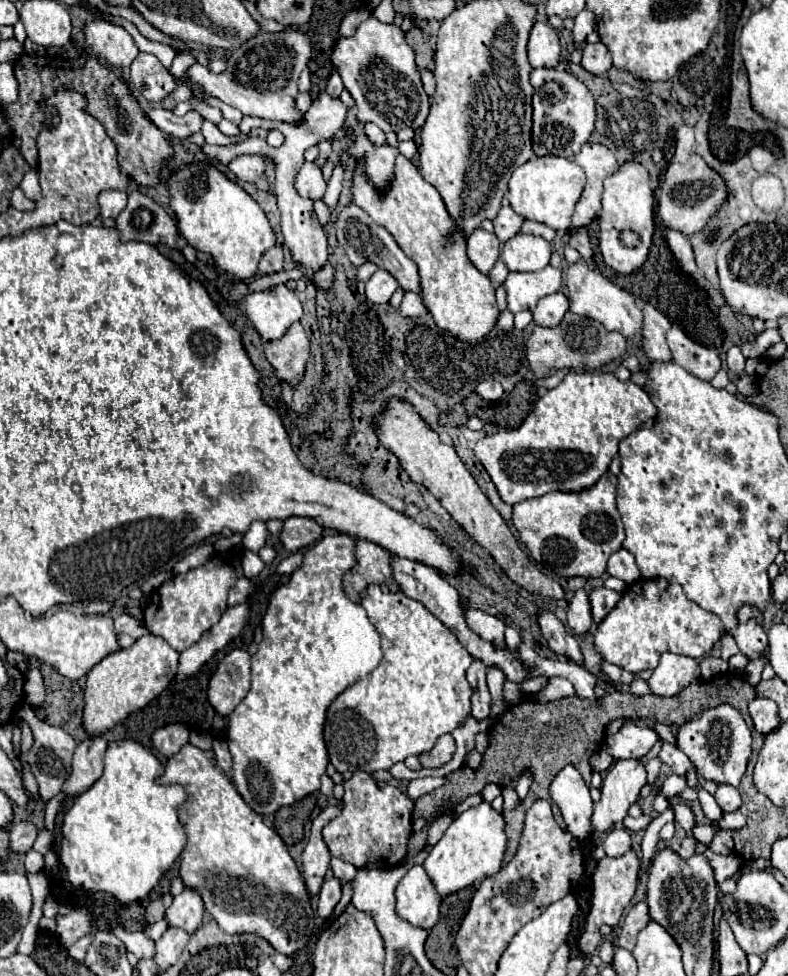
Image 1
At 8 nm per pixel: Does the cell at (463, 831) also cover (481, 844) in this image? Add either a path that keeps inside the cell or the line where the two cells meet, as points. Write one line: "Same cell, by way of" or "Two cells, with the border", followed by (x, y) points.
Same cell, by way of (468, 841)

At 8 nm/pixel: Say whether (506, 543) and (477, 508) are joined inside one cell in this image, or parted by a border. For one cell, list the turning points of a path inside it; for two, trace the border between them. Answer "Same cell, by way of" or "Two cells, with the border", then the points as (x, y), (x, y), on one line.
Same cell, by way of (483, 533)

